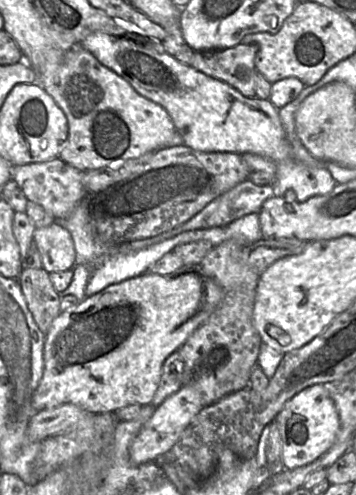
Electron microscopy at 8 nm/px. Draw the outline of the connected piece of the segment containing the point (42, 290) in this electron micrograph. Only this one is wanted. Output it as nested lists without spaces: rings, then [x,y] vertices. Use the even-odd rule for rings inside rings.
[[[23,268],[18,282],[32,316],[46,335],[52,321],[59,315],[60,294],[55,290],[44,268]]]

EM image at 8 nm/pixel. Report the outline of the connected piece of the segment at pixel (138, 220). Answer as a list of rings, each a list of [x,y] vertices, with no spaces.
[[[185,145],[164,147],[157,150],[138,172],[104,190],[88,190],[82,201],[86,204],[96,238],[103,244],[119,246],[155,237],[184,224],[209,203],[247,180],[250,172],[239,153],[203,152]]]

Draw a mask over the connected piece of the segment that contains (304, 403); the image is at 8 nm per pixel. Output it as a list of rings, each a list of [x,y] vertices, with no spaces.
[[[316,384],[297,393],[283,406],[275,419],[282,442],[285,469],[307,465],[324,454],[334,443],[340,428],[334,401],[323,384]]]

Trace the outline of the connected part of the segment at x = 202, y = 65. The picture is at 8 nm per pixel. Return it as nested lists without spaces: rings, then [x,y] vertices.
[[[239,43],[220,50],[195,51],[191,66],[226,82],[244,97],[255,97],[257,69],[254,58],[257,50],[257,46]]]

